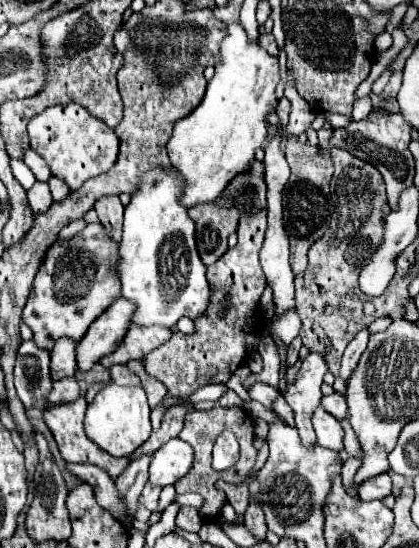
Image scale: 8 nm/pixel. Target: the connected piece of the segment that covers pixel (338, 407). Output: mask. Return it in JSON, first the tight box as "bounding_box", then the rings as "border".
{"bounding_box":[321,393,347,419],"border":[[[333,393],[333,395],[329,395],[329,397],[323,397],[323,399],[321,399],[321,405],[323,405],[325,411],[331,413],[333,417],[337,417],[337,419],[347,419],[347,401],[345,401],[343,395]]]}

